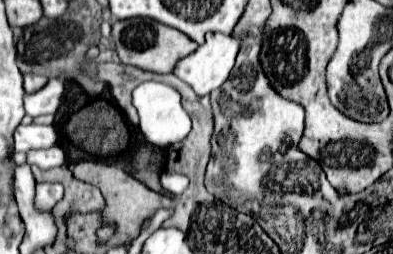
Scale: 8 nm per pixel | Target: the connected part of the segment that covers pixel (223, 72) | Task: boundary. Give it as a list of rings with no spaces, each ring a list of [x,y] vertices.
[[[207,33],[205,43],[199,45],[191,55],[179,59],[173,73],[191,85],[197,95],[209,95],[227,81],[237,53],[239,41],[235,37]]]

